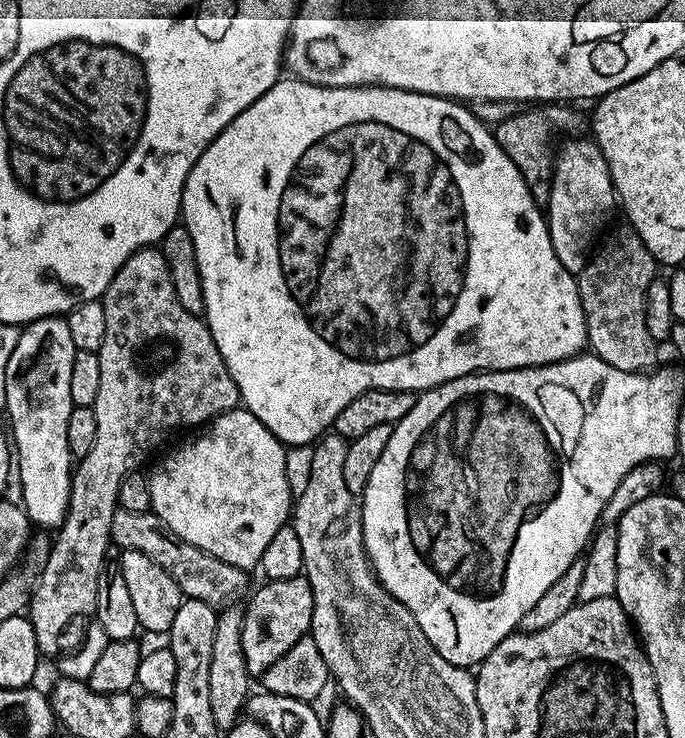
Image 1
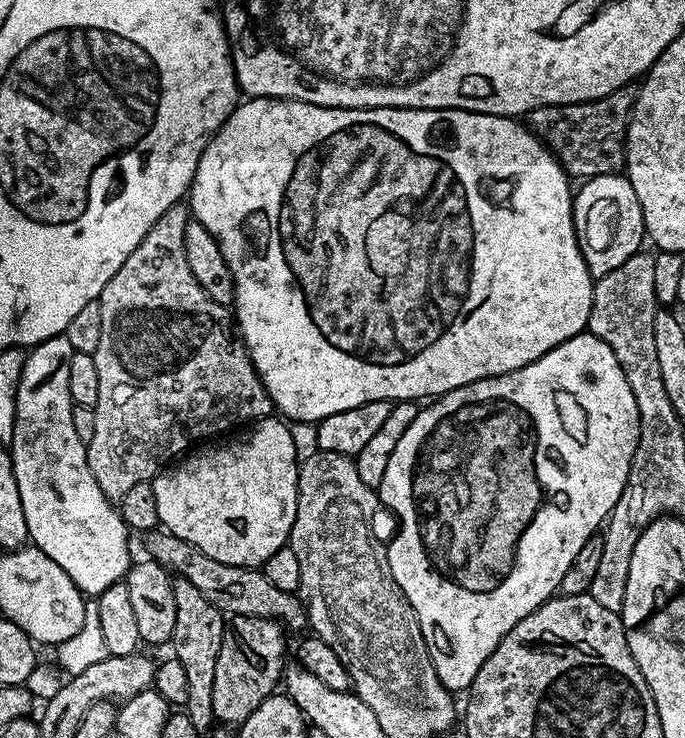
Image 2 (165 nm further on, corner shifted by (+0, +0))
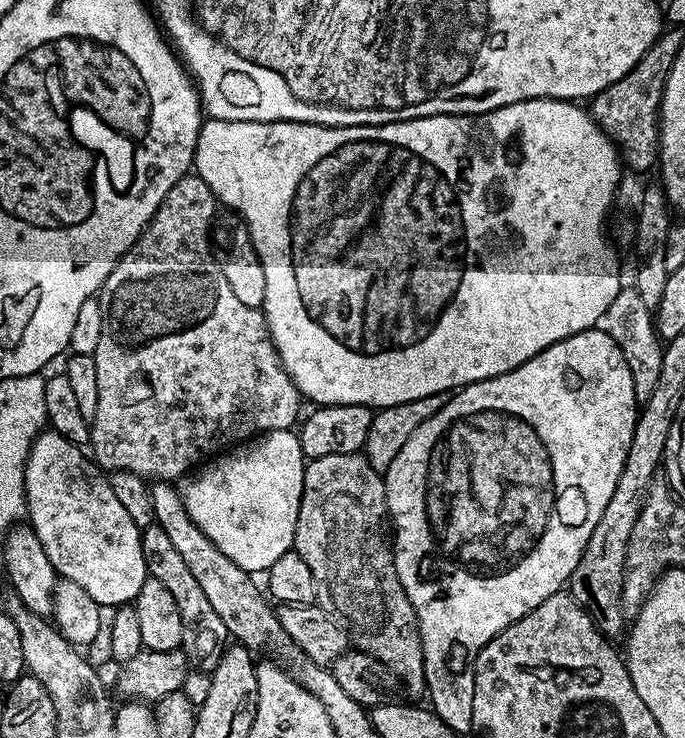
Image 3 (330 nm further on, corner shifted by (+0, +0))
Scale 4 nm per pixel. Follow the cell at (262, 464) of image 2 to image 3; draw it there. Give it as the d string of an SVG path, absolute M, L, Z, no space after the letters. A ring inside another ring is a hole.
M292 430L265 432L253 439L250 446L237 447L235 452L236 456L221 455L220 464L205 463L200 470L204 472L197 471L196 480L185 479L178 491L186 514L190 514L190 518L206 534L206 538L210 538L210 542L214 542L214 546L218 546L218 550L222 550L222 554L230 558L230 562L238 562L238 566L242 566L242 570L247 572L264 574L270 566L274 566L274 562L278 562L278 558L282 558L282 554L293 551L294 548L292 533L298 522L302 487L300 437Z

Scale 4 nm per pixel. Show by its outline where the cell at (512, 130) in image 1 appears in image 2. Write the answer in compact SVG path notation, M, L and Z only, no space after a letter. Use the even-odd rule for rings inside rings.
M635 83L623 84L600 100L573 104L543 104L527 113L526 124L556 157L569 177L591 178L625 171L624 147L628 141L628 123L640 93Z

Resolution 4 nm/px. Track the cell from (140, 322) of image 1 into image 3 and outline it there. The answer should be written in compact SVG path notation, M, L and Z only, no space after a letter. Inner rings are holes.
M195 174L184 176L172 187L170 194L162 198L162 206L158 206L158 210L152 215L152 220L144 228L144 233L136 239L132 249L118 261L114 270L110 270L106 282L100 288L98 299L102 306L102 339L98 342L95 355L98 366L98 410L95 418L90 421L92 426L90 452L92 448L91 455L95 463L105 473L133 472L152 482L176 482L187 477L193 469L203 465L209 458L233 446L243 445L265 432L287 432L301 419L300 391L290 378L290 374L284 369L284 364L272 341L268 323L264 320L263 311L245 306L230 291L230 286L222 275L216 257L212 254L210 239L212 219L215 218L217 211L216 196L210 190L210 186L206 186L204 179Z

